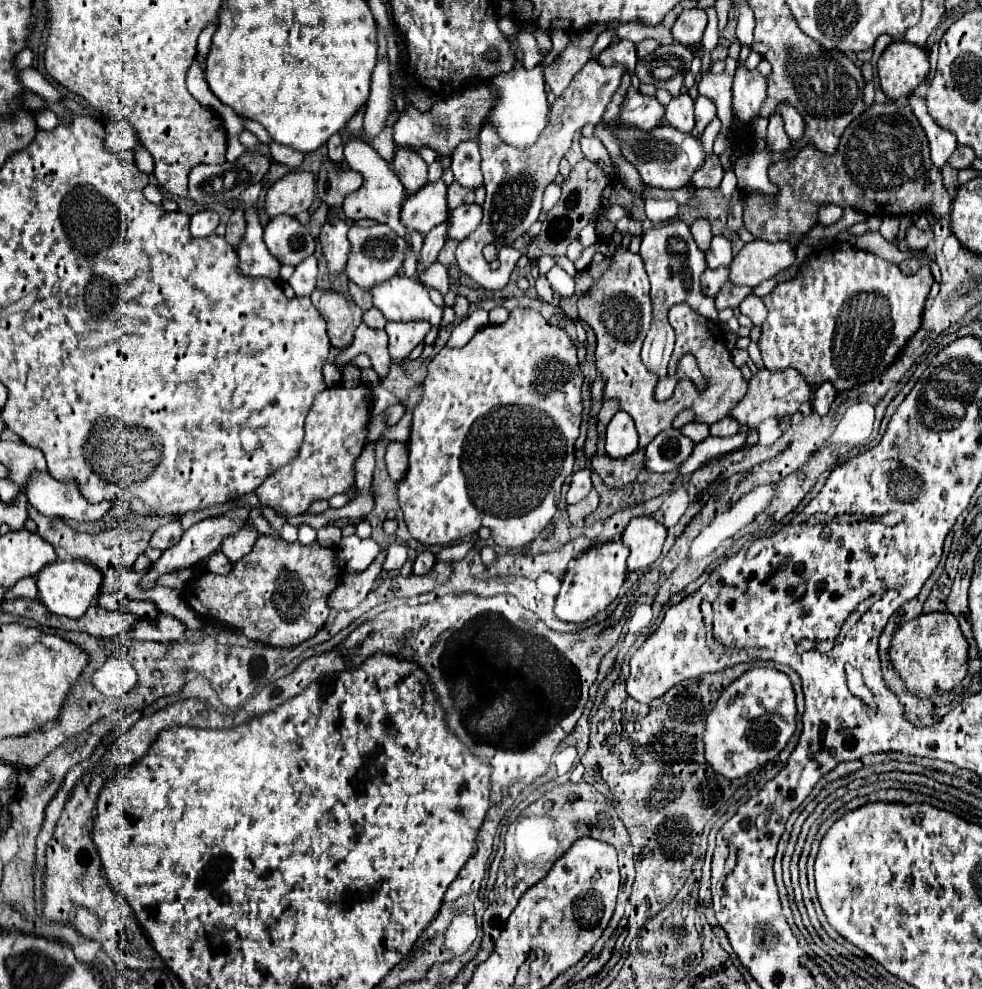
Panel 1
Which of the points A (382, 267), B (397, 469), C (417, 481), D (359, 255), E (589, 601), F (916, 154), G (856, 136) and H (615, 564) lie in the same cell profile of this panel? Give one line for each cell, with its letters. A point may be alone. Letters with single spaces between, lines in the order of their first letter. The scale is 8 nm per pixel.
A D
B
C
E H
F G

